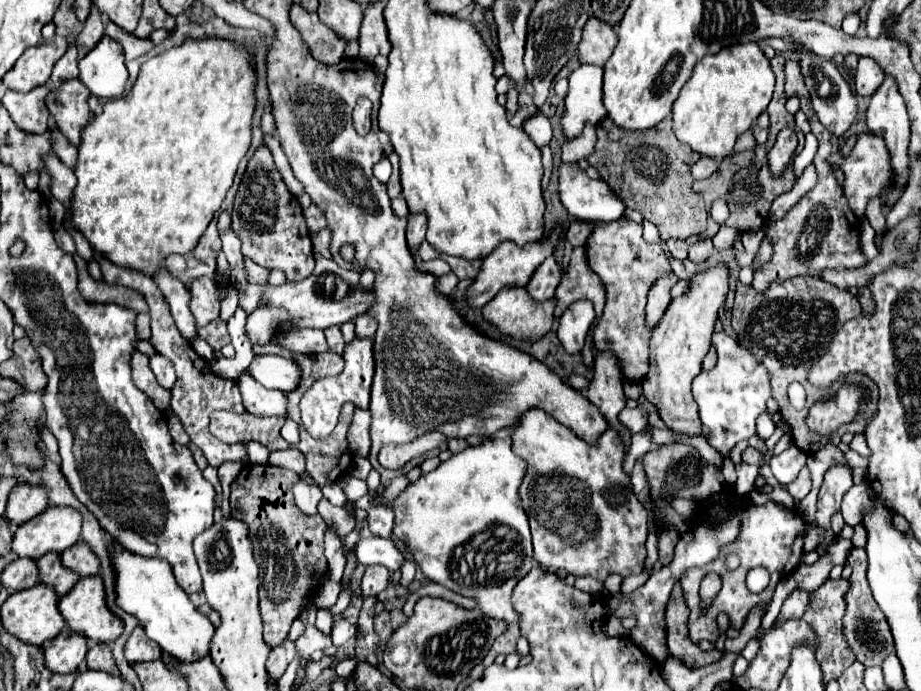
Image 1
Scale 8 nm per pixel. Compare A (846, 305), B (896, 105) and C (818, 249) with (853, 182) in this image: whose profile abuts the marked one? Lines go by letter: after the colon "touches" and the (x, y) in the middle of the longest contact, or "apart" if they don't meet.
A: apart
B: touches (890, 160)
C: touches (849, 205)

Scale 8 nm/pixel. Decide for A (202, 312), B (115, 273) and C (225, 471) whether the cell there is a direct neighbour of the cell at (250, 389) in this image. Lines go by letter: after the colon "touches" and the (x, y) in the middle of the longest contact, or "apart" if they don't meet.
A: apart
B: touches (240, 395)
C: apart

